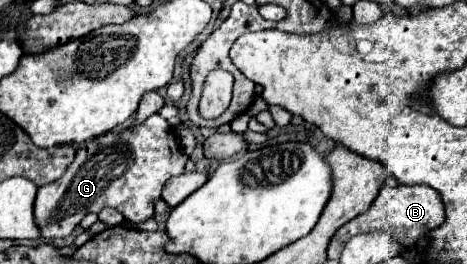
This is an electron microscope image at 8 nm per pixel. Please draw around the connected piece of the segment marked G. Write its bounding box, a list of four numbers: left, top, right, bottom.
[35,115,187,237]

